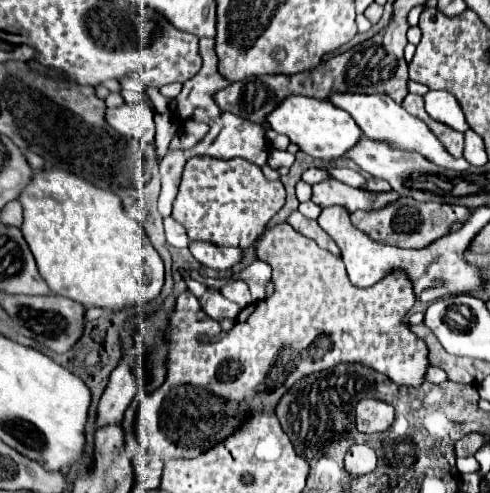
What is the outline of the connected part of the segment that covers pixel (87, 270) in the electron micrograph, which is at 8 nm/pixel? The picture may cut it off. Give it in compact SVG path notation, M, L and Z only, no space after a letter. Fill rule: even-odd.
M45 166L35 172L17 200L25 216L21 232L35 256L41 278L53 294L73 298L87 308L101 306L109 310L123 310L125 306L151 302L159 296L163 288L163 260L157 250L153 250L145 230L125 214L121 198L115 192L97 188L85 178L69 174L69 170Z

